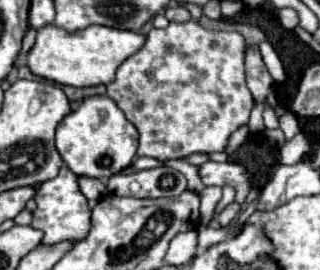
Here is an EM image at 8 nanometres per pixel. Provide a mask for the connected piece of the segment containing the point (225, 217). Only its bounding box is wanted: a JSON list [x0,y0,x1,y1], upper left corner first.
[216,203,240,227]

